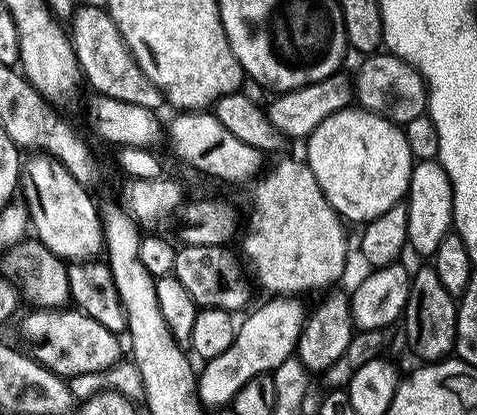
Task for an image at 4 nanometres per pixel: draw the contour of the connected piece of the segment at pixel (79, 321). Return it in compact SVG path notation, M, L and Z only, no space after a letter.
M76 307L33 308L23 316L20 317L21 325L17 328L21 335L20 343L27 349L28 355L59 377L82 376L120 361L117 360L121 356L118 333L107 330L107 326L99 326L95 318Z

